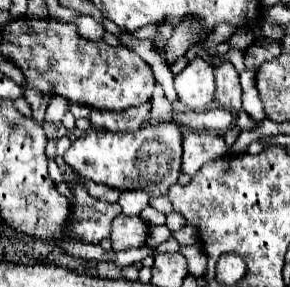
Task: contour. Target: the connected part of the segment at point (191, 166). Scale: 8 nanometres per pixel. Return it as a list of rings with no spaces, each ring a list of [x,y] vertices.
[[[185,132],[183,136],[183,172],[193,176],[205,162],[223,158],[229,148],[219,132]]]

